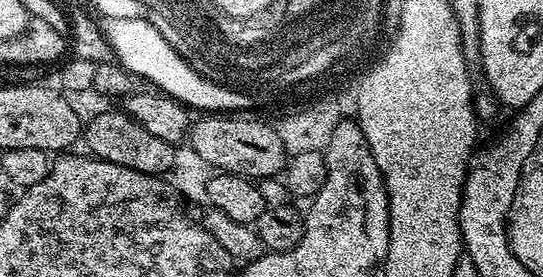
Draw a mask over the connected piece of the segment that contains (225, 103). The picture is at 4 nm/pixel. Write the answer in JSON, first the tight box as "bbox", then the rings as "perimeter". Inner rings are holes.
{"bbox":[98,17,247,113],"perimeter":[[[102,17],[98,24],[101,33],[112,47],[112,53],[119,66],[147,78],[162,94],[179,100],[188,108],[200,107],[203,110],[200,112],[203,113],[247,111],[243,105],[247,103],[247,99],[243,99],[243,95],[231,95],[231,91],[219,91],[219,87],[211,87],[209,80],[197,74],[149,21],[133,17]]]}

